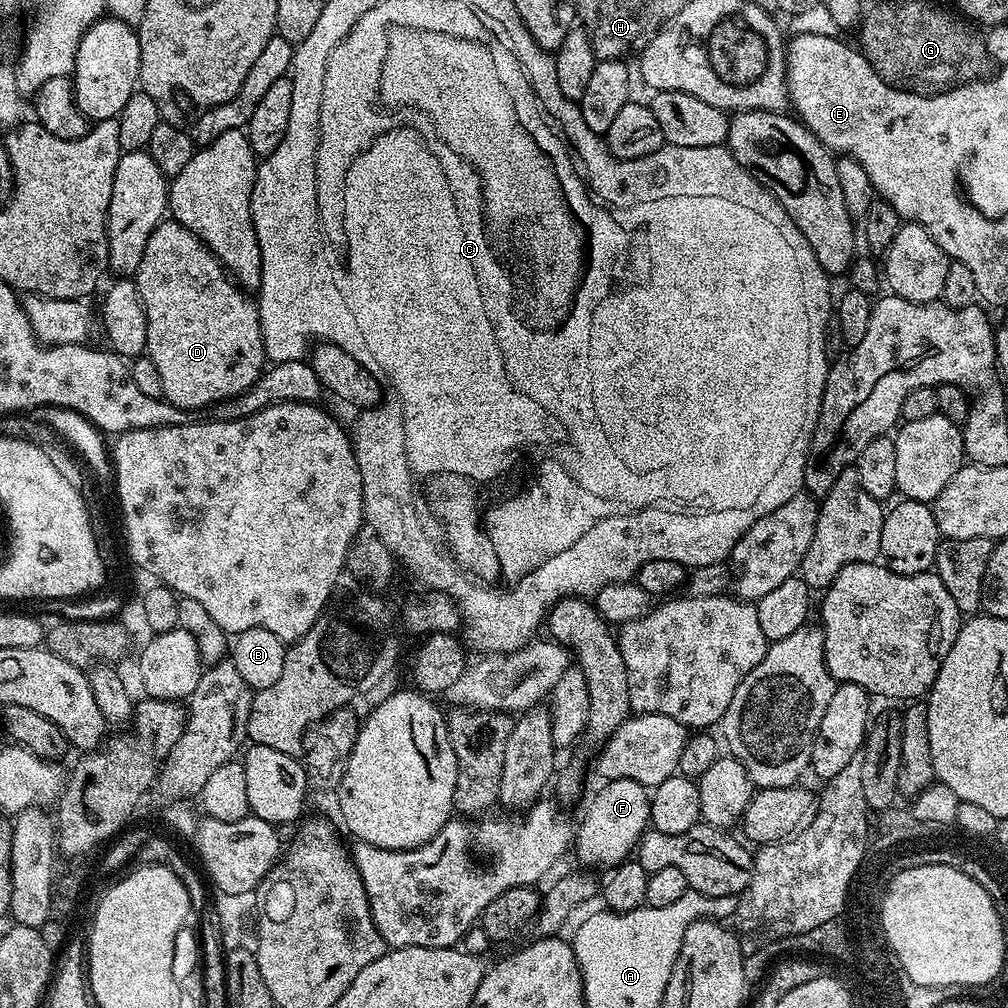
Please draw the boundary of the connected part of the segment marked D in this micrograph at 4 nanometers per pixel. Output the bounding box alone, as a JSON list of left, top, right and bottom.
[135,218,266,410]

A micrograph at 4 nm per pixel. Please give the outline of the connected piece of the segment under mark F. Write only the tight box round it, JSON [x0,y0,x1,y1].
[574,778,652,870]

